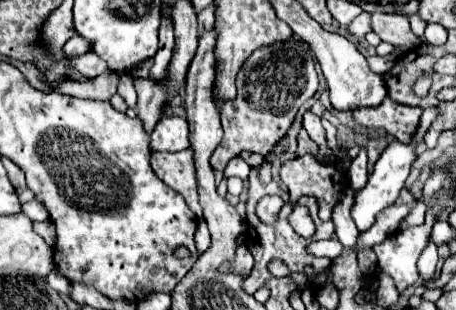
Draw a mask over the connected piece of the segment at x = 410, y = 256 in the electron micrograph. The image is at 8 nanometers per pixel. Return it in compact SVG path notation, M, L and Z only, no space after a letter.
M428 209L422 225L400 230L374 246L378 268L384 268L394 278L398 292L406 290L412 284L418 284L416 262L427 246L436 218L436 210Z

